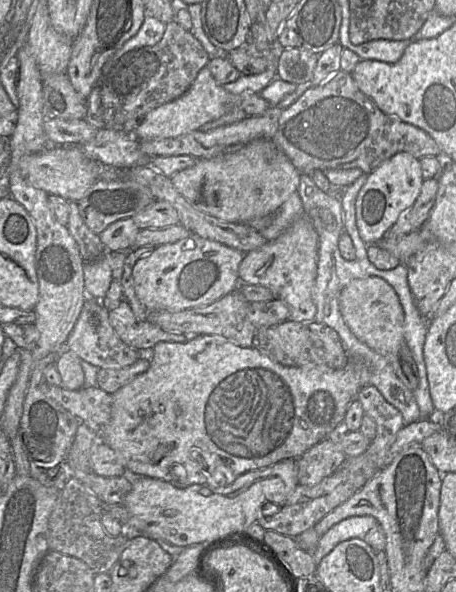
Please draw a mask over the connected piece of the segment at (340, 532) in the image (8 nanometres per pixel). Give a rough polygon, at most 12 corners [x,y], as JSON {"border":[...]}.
{"border":[[353,516],[332,526],[312,553],[316,566],[339,543],[364,539],[377,524]]}

